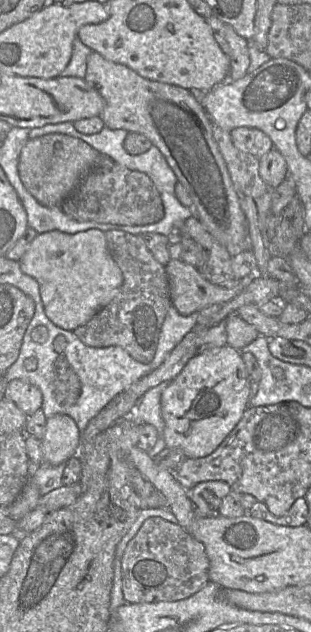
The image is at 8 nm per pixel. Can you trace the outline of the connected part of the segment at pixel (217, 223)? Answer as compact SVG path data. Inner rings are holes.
M92 51L91 54L87 58L87 67L86 67L86 75L84 77L84 80L93 88L95 88L99 94L102 96L105 106L103 111L100 114L100 118L102 119L104 125L108 127L109 129L124 129L127 132L136 132L144 135L147 137L152 145L156 146L160 152L165 157L167 163L175 173L178 181L187 189L189 192L189 195L193 201L193 211L194 215L199 219L201 222L201 225L215 238L217 239L223 246L227 248L229 253L234 257L238 255L240 252L250 249L250 240L249 240L249 225L248 221L246 219L245 213L242 210L242 207L240 205L239 197L234 189L227 165L225 163L225 160L218 148L218 145L214 139L213 136L213 123L205 111L204 107L202 106L200 102L200 94L197 94L197 92L184 89L179 86L157 82L157 81L151 81L146 78L143 78L138 73L130 69L129 67L111 62L107 59L105 59L102 55L99 53Z

